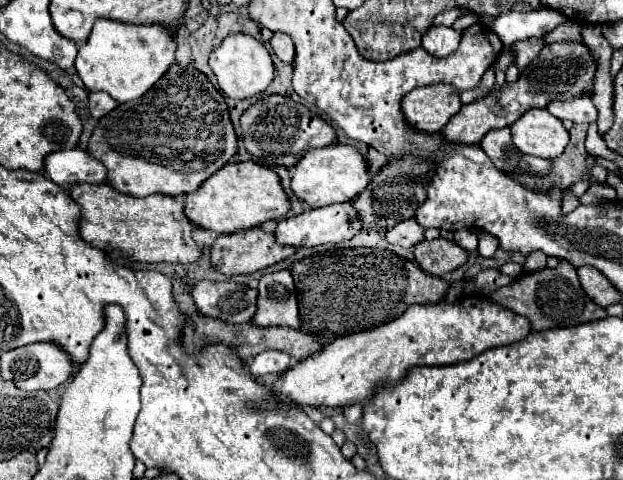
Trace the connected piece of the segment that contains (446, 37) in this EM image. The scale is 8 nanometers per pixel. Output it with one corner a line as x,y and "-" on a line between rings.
430,27
422,37
422,47
436,59
442,59
458,49
462,35
452,27

